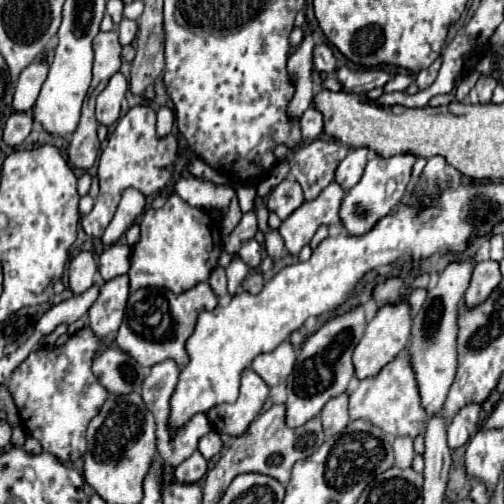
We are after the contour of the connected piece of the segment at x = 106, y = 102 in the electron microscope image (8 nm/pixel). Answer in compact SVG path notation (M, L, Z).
M114 73L104 87L104 91L96 97L96 119L100 125L114 125L120 115L122 99L128 91L128 81L122 73Z

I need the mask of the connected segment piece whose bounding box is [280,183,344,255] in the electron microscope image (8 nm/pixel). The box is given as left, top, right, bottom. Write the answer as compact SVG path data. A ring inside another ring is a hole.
M330 183L314 201L306 201L280 225L280 235L286 241L286 249L298 255L304 245L310 243L320 225L340 225L340 203L344 189L338 183Z

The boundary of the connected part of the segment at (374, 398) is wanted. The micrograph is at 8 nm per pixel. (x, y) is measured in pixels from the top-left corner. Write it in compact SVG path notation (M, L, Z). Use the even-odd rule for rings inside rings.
M408 353L396 355L378 375L360 381L358 389L350 393L350 419L366 419L392 437L406 435L414 439L424 433L428 415L420 403L418 383L416 383L414 369L410 367Z

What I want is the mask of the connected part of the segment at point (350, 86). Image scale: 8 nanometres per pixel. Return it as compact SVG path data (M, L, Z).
M340 67L336 77L350 93L368 93L376 87L384 87L394 75L384 69L368 69L368 71L352 71L348 67Z

